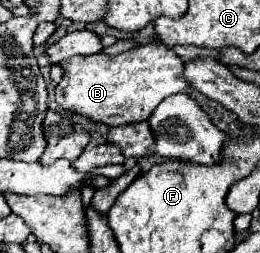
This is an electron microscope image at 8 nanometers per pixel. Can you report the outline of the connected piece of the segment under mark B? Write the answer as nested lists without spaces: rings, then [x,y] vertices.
[[[162,43],[138,45],[114,57],[106,53],[74,55],[58,65],[64,71],[56,89],[58,107],[106,125],[146,121],[162,99],[172,93],[190,91],[188,81],[182,75],[184,61],[172,53],[172,49],[162,47]]]

